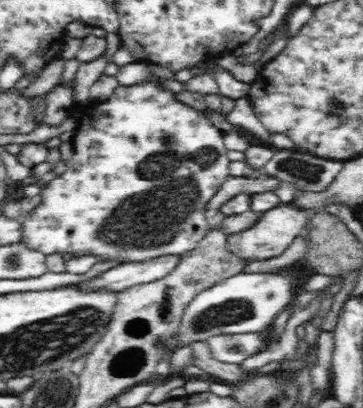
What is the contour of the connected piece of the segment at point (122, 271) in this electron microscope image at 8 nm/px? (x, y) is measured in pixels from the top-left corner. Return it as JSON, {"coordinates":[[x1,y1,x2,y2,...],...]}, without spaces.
{"coordinates":[[181,255,158,256,143,262,121,263,114,268,91,280,75,285,81,285,87,289,111,289,121,294,125,289,135,285,155,282,159,278,165,278,178,266]]}

